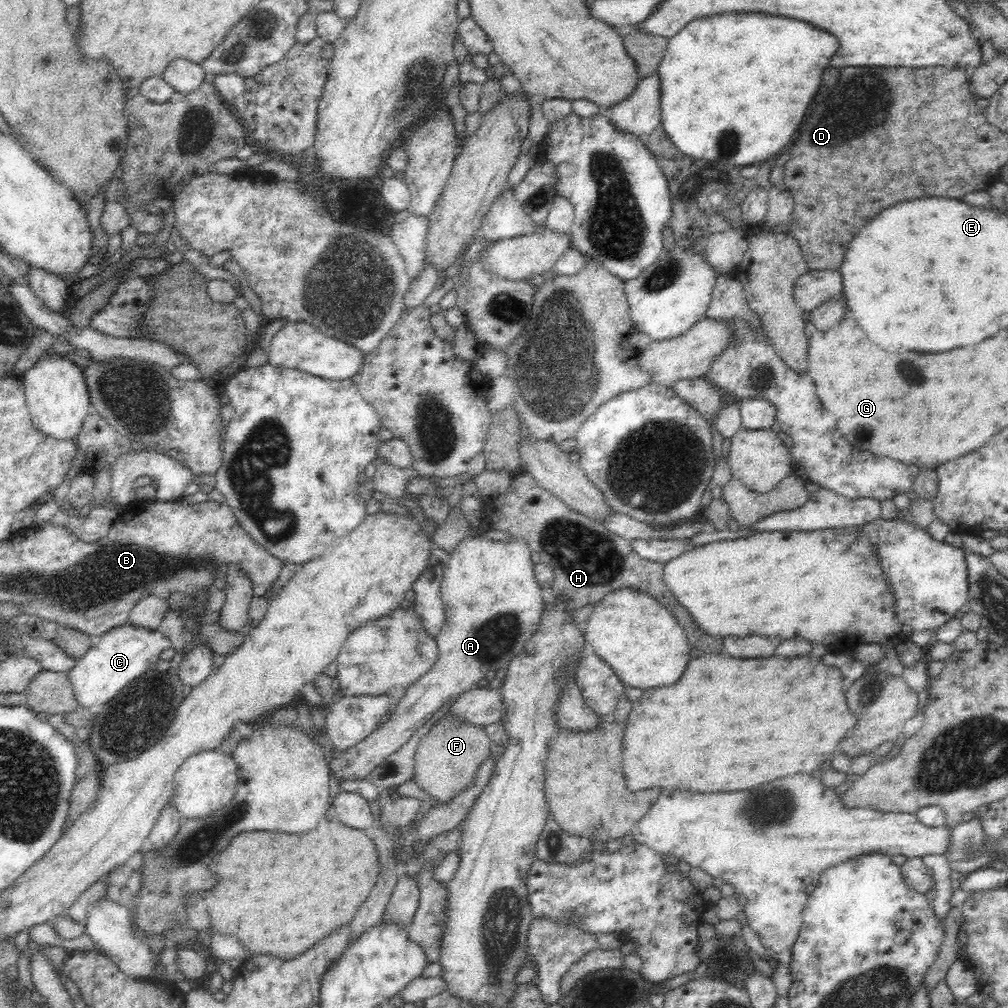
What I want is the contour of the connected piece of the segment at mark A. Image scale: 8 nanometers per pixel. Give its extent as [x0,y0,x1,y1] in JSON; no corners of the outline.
[329,535,544,780]

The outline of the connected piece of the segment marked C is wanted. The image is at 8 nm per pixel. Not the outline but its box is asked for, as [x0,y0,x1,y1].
[68,622,170,715]

